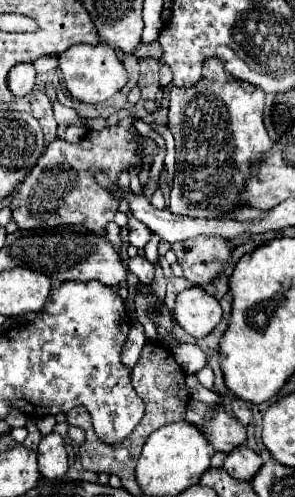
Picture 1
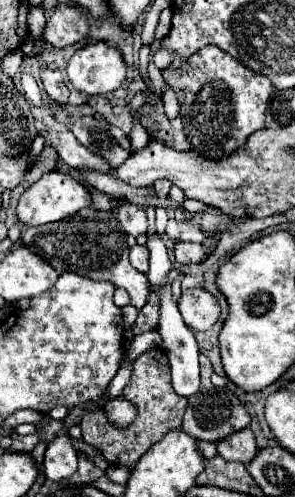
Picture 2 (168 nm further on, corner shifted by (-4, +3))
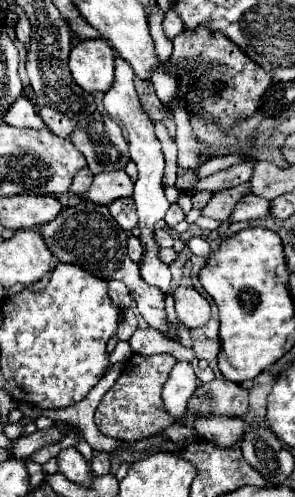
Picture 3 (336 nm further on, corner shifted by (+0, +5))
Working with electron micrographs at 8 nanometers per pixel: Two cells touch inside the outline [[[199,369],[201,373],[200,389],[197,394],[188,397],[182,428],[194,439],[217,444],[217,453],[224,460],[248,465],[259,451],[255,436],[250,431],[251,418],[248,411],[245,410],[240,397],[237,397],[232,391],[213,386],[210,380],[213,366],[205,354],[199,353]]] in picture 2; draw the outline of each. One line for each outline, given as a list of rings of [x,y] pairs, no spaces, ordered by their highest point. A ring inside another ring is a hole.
[[[199,353],[199,369],[201,373],[201,385],[197,394],[188,397],[188,405],[182,420],[182,428],[187,434],[197,440],[206,442],[220,442],[220,439],[227,438],[229,434],[235,434],[250,427],[251,418],[240,397],[232,391],[223,387],[213,386],[210,377],[213,373],[213,366],[205,354]]]
[[[250,427],[240,430],[235,434],[229,434],[227,438],[217,442],[217,453],[228,462],[240,462],[248,465],[258,453],[257,442]]]

